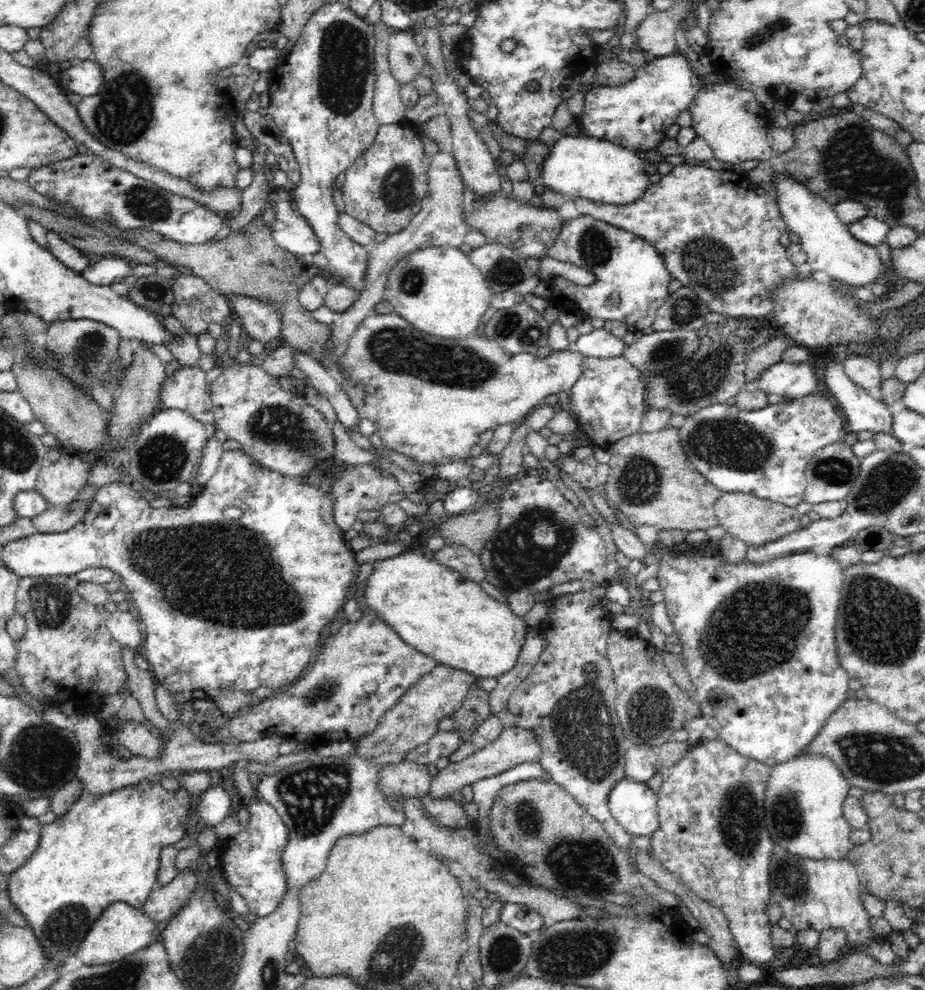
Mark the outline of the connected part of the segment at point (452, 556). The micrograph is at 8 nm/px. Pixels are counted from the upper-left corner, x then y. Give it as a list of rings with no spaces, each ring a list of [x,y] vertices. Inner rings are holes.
[[[444,544],[444,547],[434,552],[433,559],[472,582],[480,583],[486,579],[481,557],[459,544]]]

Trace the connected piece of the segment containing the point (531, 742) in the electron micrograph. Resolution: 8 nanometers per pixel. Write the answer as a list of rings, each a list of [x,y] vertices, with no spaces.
[[[518,726],[506,727],[494,742],[490,742],[482,750],[474,752],[472,756],[460,762],[454,762],[454,764],[450,762],[444,769],[438,771],[436,776],[431,777],[425,793],[433,800],[450,800],[452,793],[461,791],[467,784],[506,772],[522,762],[539,762],[538,741],[535,740],[534,733],[529,730]]]

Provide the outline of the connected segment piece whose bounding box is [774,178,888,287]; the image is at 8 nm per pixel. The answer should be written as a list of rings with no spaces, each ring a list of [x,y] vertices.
[[[782,178],[775,179],[774,182],[778,192],[775,199],[778,210],[782,218],[785,218],[788,230],[798,234],[802,248],[806,251],[805,267],[812,272],[824,270],[833,280],[840,280],[841,284],[848,284],[850,287],[868,287],[874,280],[888,278],[888,268],[886,264],[882,264],[874,246],[854,238],[848,227],[838,218],[832,204],[826,202],[826,199],[818,196],[816,192],[810,192],[806,185],[799,184],[798,181]]]

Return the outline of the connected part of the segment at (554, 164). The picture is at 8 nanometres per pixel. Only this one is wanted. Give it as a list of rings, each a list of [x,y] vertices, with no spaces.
[[[563,135],[550,150],[542,165],[542,182],[537,185],[538,189],[546,187],[565,198],[575,196],[602,204],[630,205],[640,200],[650,186],[646,162],[635,151],[608,140]]]

